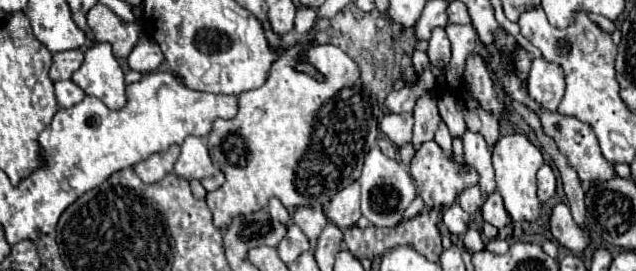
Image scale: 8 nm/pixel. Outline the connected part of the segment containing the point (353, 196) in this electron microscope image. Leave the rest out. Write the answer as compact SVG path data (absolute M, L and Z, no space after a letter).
M354 181L338 191L328 205L328 219L340 229L356 225L360 217L360 185Z

